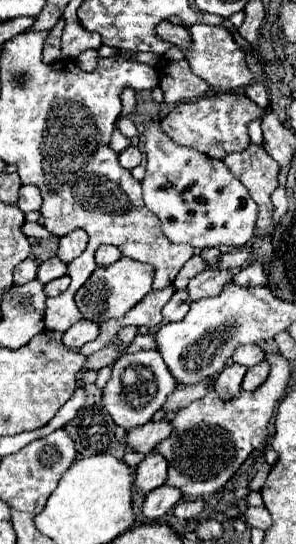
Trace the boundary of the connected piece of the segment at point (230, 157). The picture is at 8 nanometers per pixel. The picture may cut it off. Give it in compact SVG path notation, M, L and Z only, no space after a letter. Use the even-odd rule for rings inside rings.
M249 146L243 152L231 152L223 158L223 164L227 164L231 174L235 174L241 180L241 184L249 190L251 198L259 204L257 236L261 240L273 236L277 222L271 222L271 192L279 184L279 164L261 146Z

